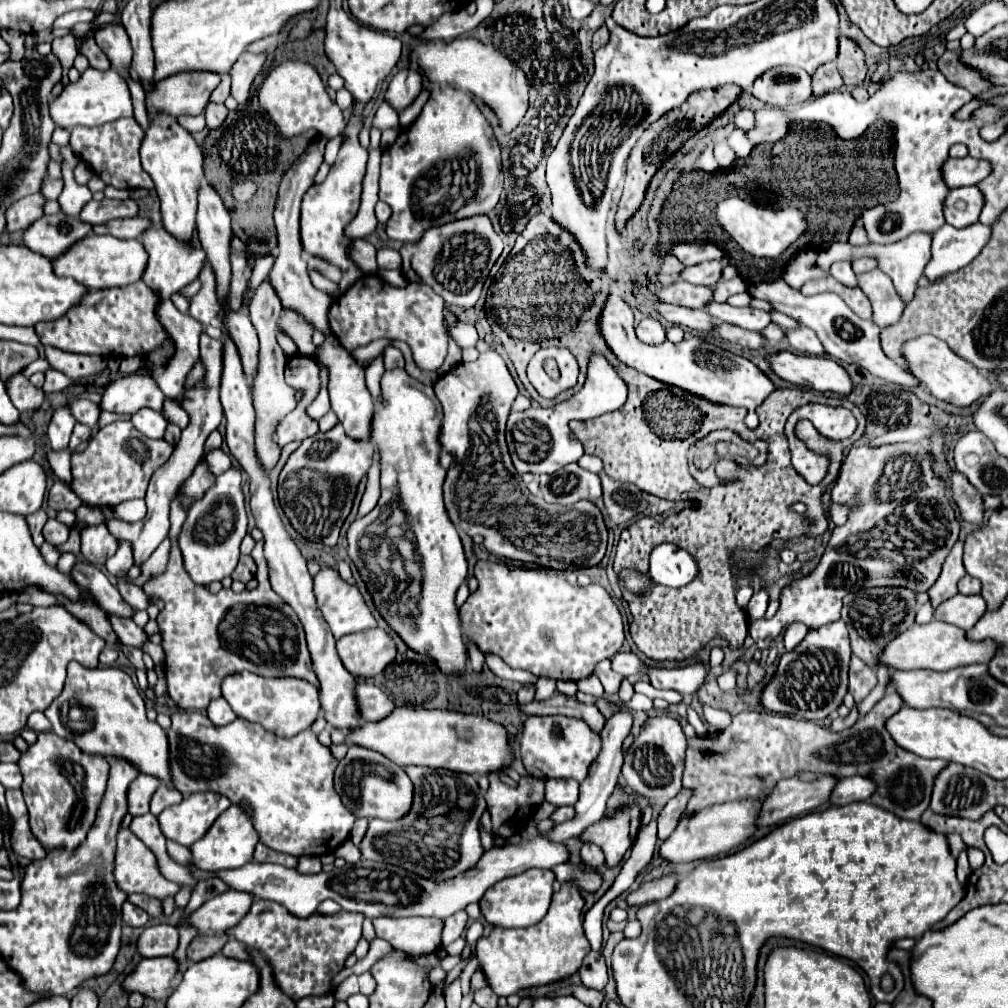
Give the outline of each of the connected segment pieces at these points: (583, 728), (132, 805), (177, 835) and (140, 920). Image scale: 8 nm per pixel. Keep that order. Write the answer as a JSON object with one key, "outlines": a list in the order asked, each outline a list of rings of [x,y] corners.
{"outlines":[[[[530,716],[524,724],[520,740],[520,756],[528,774],[548,780],[548,778],[574,778],[582,782],[586,778],[588,766],[600,754],[600,734],[594,732],[584,720],[568,716]]],[[[140,774],[128,790],[128,812],[132,816],[140,816],[146,814],[150,810],[150,798],[156,792],[156,788],[160,786],[160,780],[148,774]]],[[[216,792],[192,794],[186,796],[180,804],[166,808],[158,816],[158,822],[162,834],[168,840],[174,840],[182,846],[192,846],[208,832],[214,820],[228,808],[230,800]]],[[[126,902],[122,906],[122,917],[124,917],[124,922],[128,924],[128,926],[146,926],[148,924],[148,920],[150,920],[150,916],[142,910],[142,908],[138,908],[138,906],[134,906],[134,904],[130,904],[130,902]]]]}

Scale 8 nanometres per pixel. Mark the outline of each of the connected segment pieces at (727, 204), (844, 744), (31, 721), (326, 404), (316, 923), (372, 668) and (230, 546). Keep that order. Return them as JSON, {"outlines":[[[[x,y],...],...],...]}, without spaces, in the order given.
{"outlines":[[[[728,198],[718,204],[718,222],[748,254],[758,258],[780,256],[790,244],[794,244],[806,232],[806,226],[808,226],[804,220],[804,214],[796,208],[768,210],[768,208],[748,204],[740,198]]],[[[890,690],[862,720],[858,720],[852,728],[842,732],[824,730],[810,720],[796,719],[795,716],[783,716],[765,711],[743,711],[734,716],[732,724],[724,728],[718,738],[700,736],[688,740],[686,750],[686,770],[684,770],[684,786],[694,790],[694,796],[688,802],[686,814],[698,812],[712,804],[722,804],[728,800],[744,800],[744,798],[760,798],[768,796],[778,780],[796,776],[798,770],[810,770],[814,774],[834,774],[836,778],[846,778],[854,774],[872,776],[880,788],[870,798],[872,804],[894,812],[900,818],[920,820],[920,814],[928,808],[934,778],[948,766],[948,760],[926,760],[904,748],[900,748],[886,730],[886,720],[896,714],[904,706],[904,700],[898,692]]],[[[34,712],[28,718],[28,728],[34,730],[34,732],[48,732],[50,730],[50,724],[48,724],[48,718],[42,712]]],[[[320,366],[320,377],[321,377],[321,389],[310,406],[307,407],[306,411],[310,417],[319,420],[324,415],[326,415],[330,410],[330,399],[327,390],[328,384],[328,371],[324,366]]],[[[256,900],[240,924],[228,928],[224,934],[248,944],[260,952],[272,966],[276,986],[294,1002],[306,996],[324,996],[332,992],[332,978],[344,968],[344,962],[362,937],[363,914],[338,912],[324,916],[314,912],[308,918],[290,914],[282,904],[270,900]]],[[[382,628],[348,634],[336,642],[336,648],[348,672],[364,678],[384,672],[396,656],[396,642]]],[[[232,466],[228,472],[216,476],[216,482],[204,492],[202,498],[194,500],[186,512],[186,522],[182,524],[182,530],[178,534],[178,546],[182,550],[184,568],[190,574],[190,578],[196,584],[210,584],[214,580],[222,580],[230,576],[238,564],[240,542],[246,536],[246,528],[248,528],[248,518],[246,518],[246,504],[244,504],[244,494],[240,484],[240,468]]]]}

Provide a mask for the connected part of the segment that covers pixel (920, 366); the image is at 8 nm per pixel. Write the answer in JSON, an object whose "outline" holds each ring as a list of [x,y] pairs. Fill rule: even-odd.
{"outline":[[[920,336],[904,344],[904,356],[912,374],[918,376],[918,380],[930,390],[930,394],[956,408],[968,408],[976,402],[982,402],[992,392],[992,384],[972,364],[958,358],[944,341],[934,336]]]}

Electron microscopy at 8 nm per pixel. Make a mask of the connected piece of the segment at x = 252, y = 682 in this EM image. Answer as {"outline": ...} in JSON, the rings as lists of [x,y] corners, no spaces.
{"outline":[[[244,670],[224,680],[222,696],[240,718],[256,722],[266,732],[272,732],[280,738],[292,738],[298,732],[310,728],[320,712],[318,688],[300,678],[266,678]]]}

